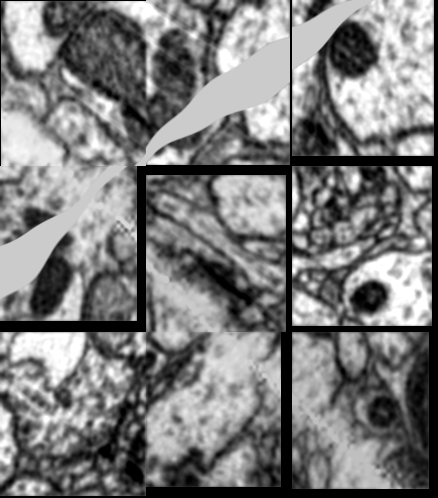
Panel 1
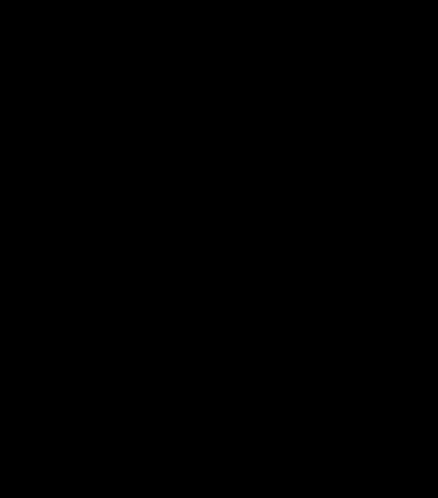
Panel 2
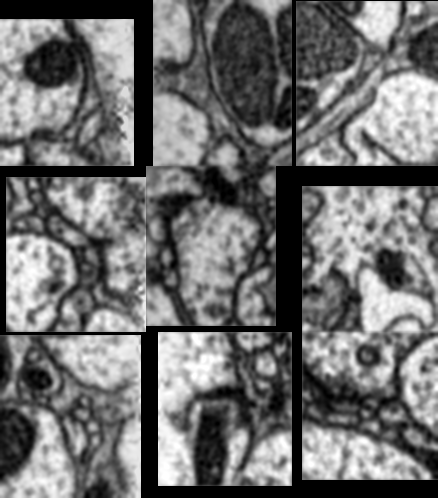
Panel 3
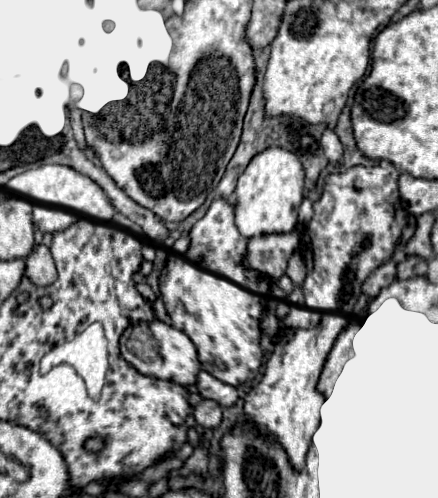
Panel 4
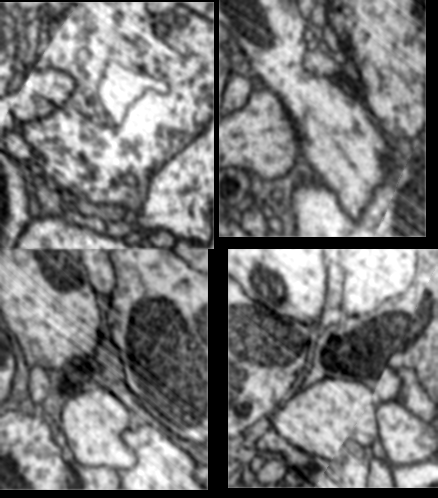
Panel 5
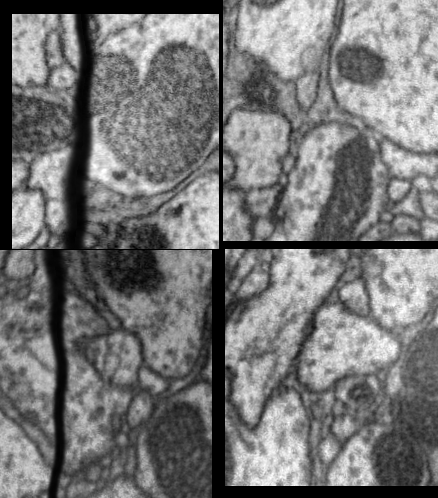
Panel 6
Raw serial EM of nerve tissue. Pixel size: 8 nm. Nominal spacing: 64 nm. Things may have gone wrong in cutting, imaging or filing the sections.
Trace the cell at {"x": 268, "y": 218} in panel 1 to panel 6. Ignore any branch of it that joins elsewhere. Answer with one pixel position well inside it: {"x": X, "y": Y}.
{"x": 258, "y": 142}

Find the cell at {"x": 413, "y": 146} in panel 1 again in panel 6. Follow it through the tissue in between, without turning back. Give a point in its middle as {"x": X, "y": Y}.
{"x": 402, "y": 163}

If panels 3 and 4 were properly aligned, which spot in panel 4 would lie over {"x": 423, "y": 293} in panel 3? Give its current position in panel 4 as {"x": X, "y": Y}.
{"x": 50, "y": 348}

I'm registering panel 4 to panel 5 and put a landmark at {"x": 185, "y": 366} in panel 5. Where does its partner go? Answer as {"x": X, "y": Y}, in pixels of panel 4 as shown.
{"x": 186, "y": 132}

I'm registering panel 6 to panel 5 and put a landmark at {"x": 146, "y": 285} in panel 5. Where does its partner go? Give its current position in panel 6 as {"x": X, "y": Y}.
{"x": 186, "y": 37}

